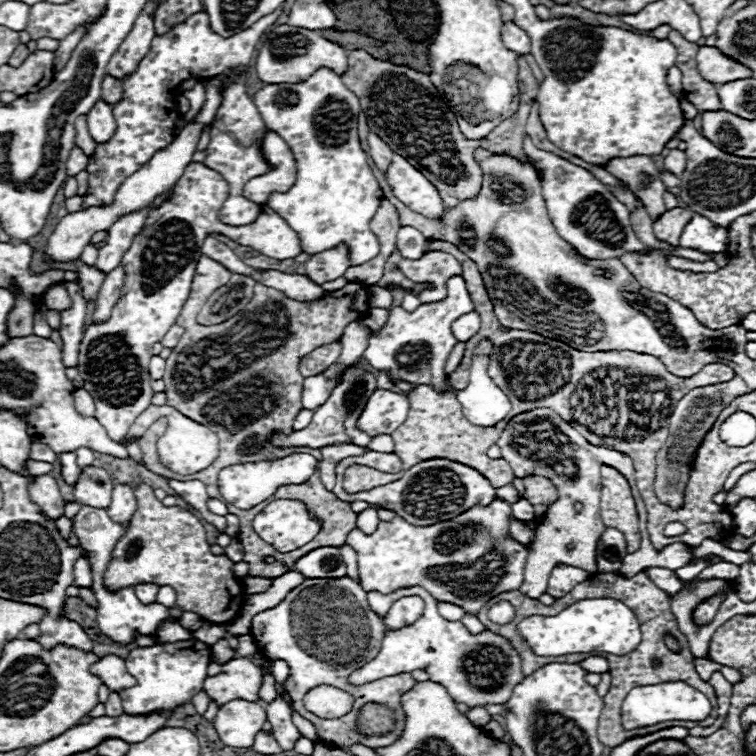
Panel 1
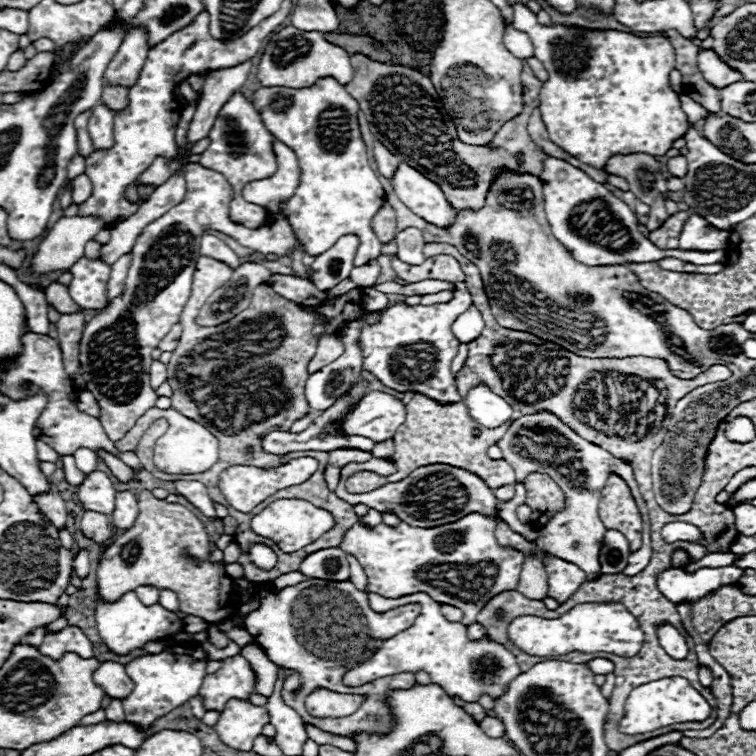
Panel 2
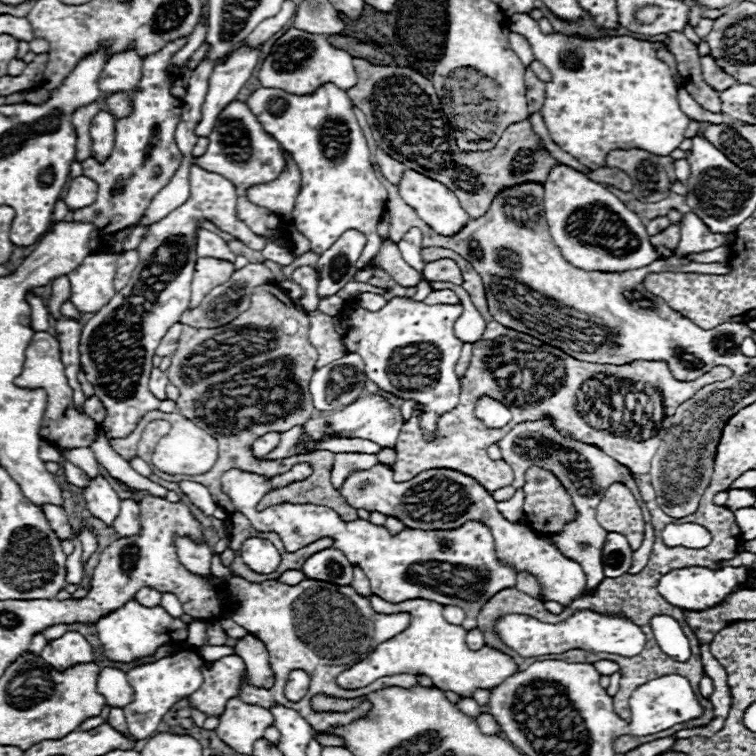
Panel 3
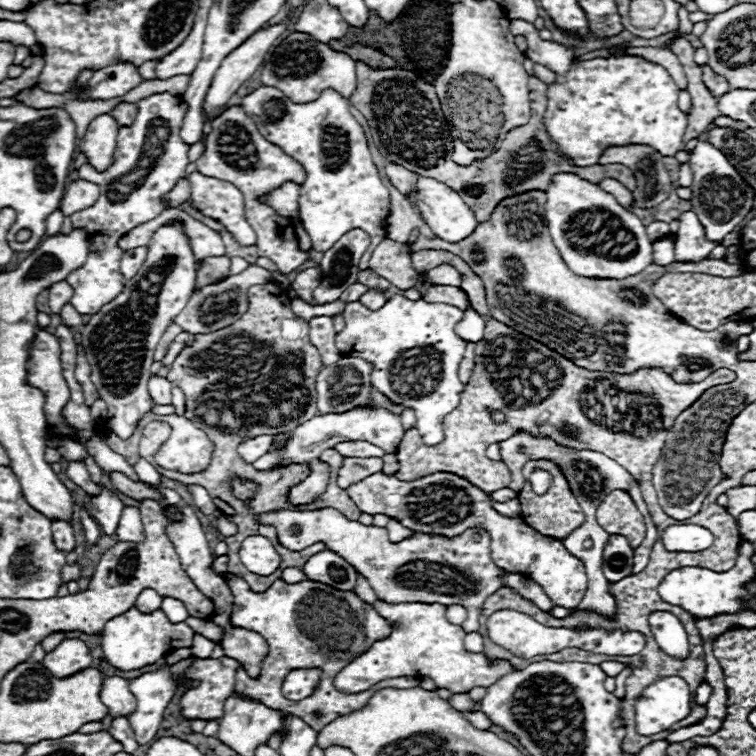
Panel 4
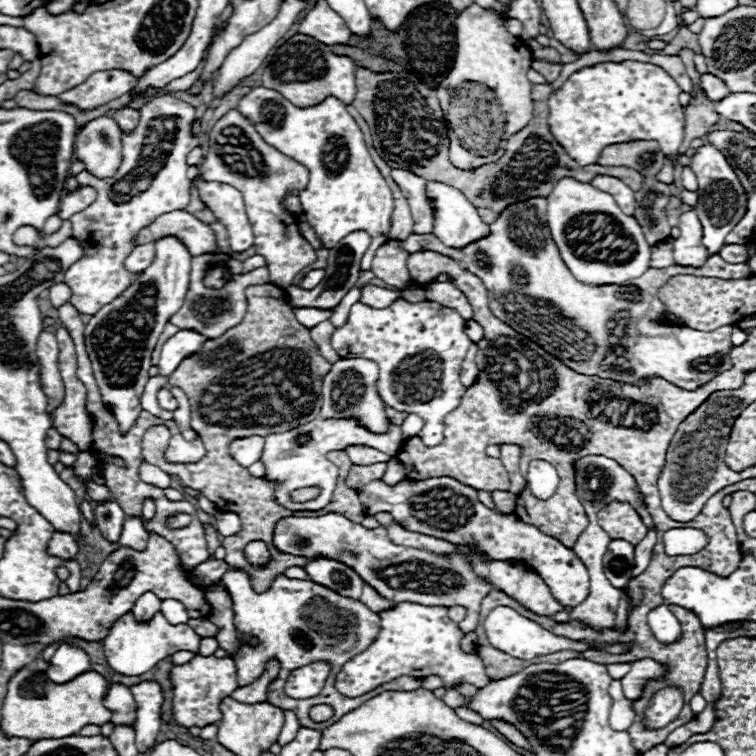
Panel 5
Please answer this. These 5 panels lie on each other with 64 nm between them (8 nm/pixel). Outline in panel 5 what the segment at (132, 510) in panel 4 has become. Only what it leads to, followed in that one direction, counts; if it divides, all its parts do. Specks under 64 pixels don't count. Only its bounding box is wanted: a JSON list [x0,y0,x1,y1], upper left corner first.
[120,516,148,550]

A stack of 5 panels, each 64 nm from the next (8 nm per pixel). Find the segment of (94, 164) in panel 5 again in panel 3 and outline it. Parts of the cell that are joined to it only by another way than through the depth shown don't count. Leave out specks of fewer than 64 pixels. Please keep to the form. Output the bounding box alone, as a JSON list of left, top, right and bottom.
[90,110,114,160]

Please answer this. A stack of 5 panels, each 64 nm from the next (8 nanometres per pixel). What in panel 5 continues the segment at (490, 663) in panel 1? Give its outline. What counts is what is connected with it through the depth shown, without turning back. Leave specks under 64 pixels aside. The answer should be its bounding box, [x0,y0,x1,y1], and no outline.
[336,602,492,698]

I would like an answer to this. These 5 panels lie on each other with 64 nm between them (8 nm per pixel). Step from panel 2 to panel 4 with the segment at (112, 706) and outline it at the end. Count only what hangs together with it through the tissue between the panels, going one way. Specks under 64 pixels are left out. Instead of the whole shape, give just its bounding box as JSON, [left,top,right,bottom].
[110,716,138,752]

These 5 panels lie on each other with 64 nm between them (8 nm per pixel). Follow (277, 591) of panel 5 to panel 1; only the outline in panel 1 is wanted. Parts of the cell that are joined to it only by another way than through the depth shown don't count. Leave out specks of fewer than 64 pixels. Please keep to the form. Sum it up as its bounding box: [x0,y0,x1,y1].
[250,578,424,750]

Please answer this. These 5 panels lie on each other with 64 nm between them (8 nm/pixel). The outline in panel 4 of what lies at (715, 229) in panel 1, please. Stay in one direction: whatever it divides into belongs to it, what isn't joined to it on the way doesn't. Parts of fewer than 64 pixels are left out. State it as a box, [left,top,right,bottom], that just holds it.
[674,210,718,262]

